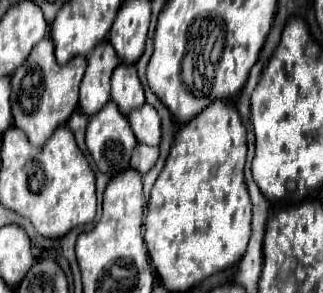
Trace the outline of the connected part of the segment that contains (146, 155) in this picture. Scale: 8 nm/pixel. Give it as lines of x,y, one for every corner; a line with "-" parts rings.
137,144
135,152
131,156
131,168
135,168
141,174
147,174
153,164
159,158
159,148
157,146
147,146
147,144

